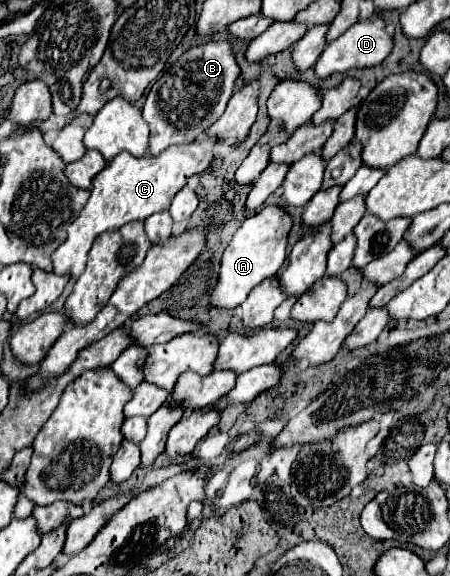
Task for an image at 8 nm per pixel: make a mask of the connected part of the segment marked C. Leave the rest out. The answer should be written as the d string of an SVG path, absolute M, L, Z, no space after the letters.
M201 134L191 144L167 148L159 156L135 158L135 156L129 156L129 152L117 154L93 178L93 184L89 190L91 192L89 202L83 206L79 218L67 228L67 240L51 254L53 272L59 276L69 276L77 280L85 270L87 254L99 234L119 230L127 222L145 220L155 212L169 210L173 196L187 184L187 180L193 174L207 170L207 166L211 164L215 156L213 152L215 144L217 140L209 138L207 134Z

